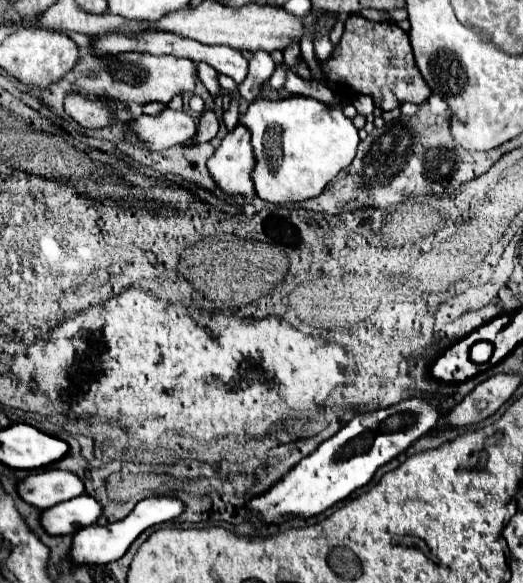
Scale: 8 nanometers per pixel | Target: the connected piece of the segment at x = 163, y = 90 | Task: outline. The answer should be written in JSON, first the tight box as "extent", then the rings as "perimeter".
{"extent":[69,51,195,103],"perimeter":[[[91,51],[83,53],[69,73],[73,89],[83,95],[113,97],[125,103],[149,103],[163,101],[169,103],[175,93],[191,91],[195,87],[195,61],[179,59],[171,55],[147,55],[147,53],[119,53],[119,55],[95,55]]]}

